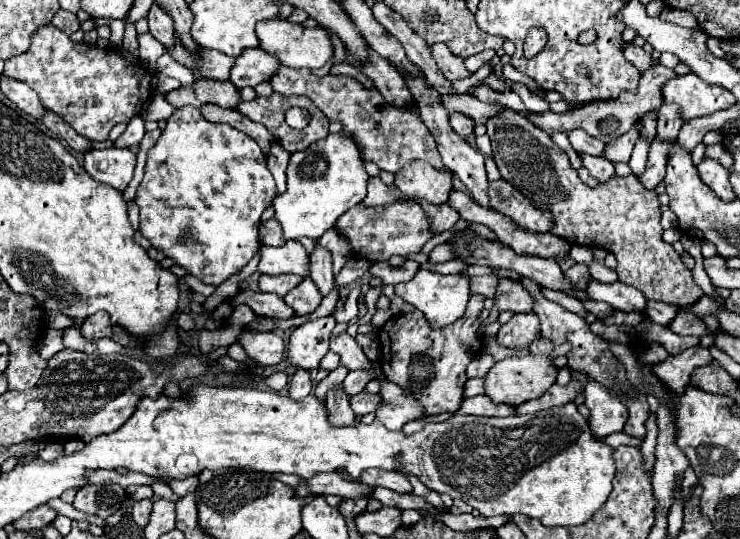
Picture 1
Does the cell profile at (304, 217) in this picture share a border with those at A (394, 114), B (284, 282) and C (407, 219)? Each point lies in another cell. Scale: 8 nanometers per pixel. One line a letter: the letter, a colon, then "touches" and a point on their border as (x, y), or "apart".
A: touches (356, 143)
B: apart
C: touches (345, 212)

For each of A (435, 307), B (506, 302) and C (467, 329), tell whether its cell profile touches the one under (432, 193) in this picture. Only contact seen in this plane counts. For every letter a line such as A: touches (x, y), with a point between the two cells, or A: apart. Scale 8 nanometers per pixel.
A: apart
B: apart
C: apart

